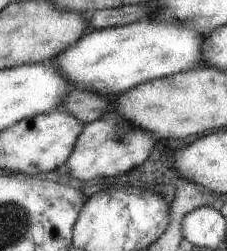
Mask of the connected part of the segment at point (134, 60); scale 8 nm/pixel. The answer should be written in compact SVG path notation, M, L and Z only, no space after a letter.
M138 20L84 34L55 57L55 66L74 86L82 86L107 98L114 97L139 83L199 65L204 41L204 34L182 24Z

